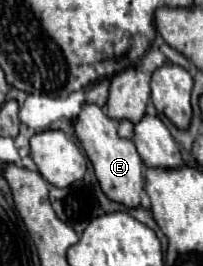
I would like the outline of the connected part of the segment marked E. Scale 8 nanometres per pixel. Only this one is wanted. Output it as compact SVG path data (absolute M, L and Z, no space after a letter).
M83 103L81 113L71 121L73 131L81 143L81 147L85 149L87 157L93 163L95 175L101 183L103 193L111 199L117 201L121 205L127 207L139 207L141 205L141 191L145 187L145 175L143 175L143 163L141 157L133 145L131 139L121 139L117 135L117 121L107 117L103 113L103 109L95 103Z

